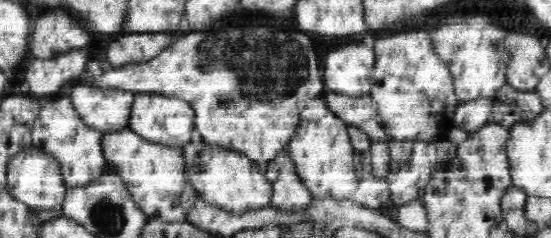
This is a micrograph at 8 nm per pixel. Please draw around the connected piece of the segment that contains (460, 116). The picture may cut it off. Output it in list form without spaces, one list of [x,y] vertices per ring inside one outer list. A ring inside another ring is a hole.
[[[479,97],[477,99],[469,99],[459,101],[457,109],[455,109],[455,123],[457,128],[461,127],[463,131],[479,130],[490,121],[492,110],[491,97]]]

